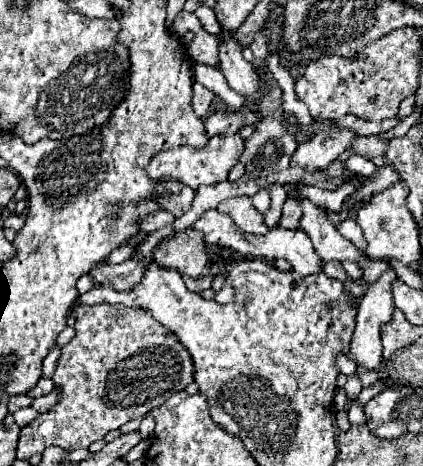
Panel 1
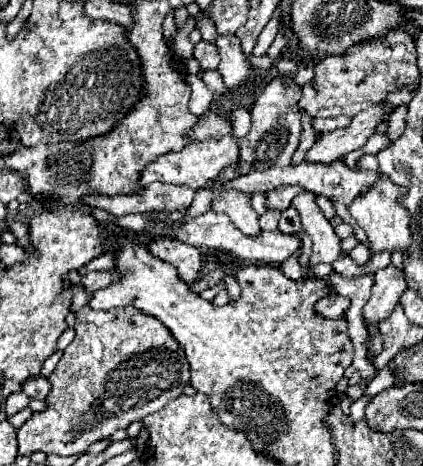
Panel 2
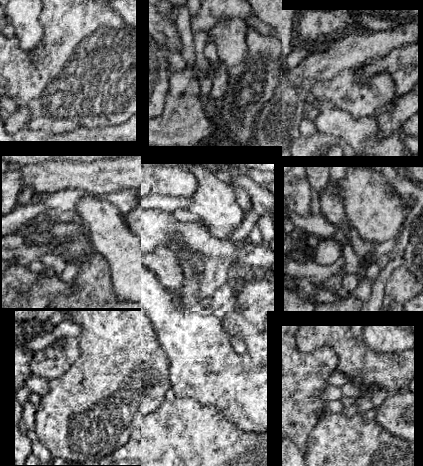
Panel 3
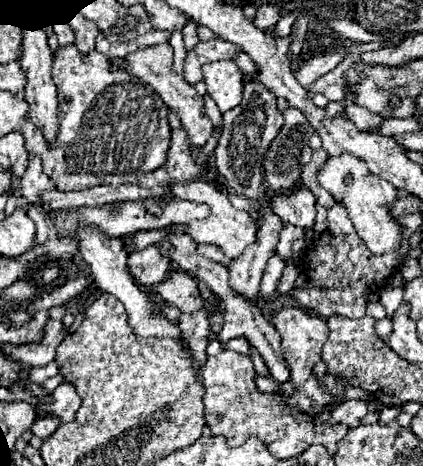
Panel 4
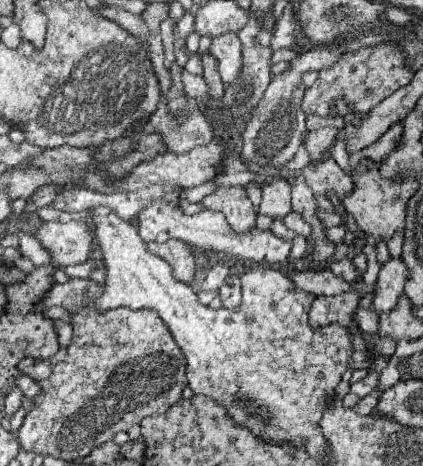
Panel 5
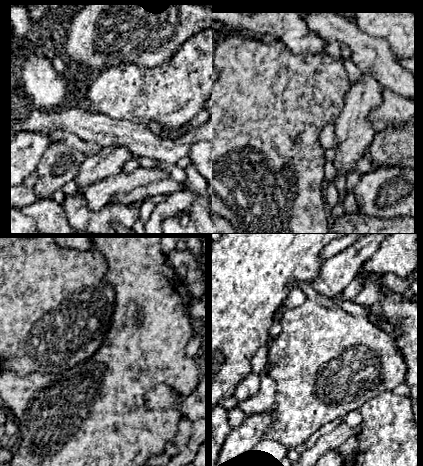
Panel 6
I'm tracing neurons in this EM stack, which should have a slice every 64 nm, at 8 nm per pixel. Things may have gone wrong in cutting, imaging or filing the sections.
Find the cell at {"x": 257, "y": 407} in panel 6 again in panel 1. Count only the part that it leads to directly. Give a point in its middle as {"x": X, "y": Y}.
{"x": 42, "y": 405}

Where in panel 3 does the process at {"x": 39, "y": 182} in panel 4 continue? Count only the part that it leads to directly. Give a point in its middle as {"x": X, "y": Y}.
{"x": 18, "y": 120}

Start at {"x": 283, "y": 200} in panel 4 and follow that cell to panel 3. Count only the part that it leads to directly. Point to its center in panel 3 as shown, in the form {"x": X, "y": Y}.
{"x": 298, "y": 194}

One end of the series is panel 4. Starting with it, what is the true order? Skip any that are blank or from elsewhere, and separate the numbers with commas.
4, 3, 5, 2, 1, 6

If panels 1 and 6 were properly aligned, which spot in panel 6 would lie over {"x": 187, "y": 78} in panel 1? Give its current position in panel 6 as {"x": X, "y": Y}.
{"x": 180, "y": 315}

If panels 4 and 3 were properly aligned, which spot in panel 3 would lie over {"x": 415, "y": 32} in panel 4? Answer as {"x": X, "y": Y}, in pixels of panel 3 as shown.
{"x": 408, "y": 18}

